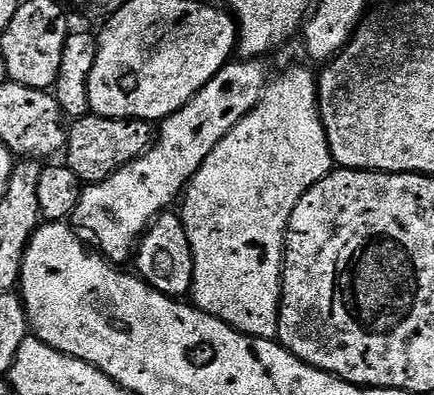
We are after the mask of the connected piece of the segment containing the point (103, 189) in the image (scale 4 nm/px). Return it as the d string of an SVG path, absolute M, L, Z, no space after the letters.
M237 59L224 65L184 107L160 122L159 140L145 154L112 173L107 180L90 184L82 192L81 201L77 205L75 214L76 220L81 220L89 229L97 229L101 225L101 229L105 233L111 232L113 221L117 221L117 233L107 234L101 241L102 247L100 246L106 254L111 255L114 262L125 263L121 261L127 260L128 257L130 260L141 234L149 228L159 214L166 212L172 206L169 204L176 197L178 200L184 194L189 182L199 171L203 159L207 159L207 155L211 155L211 151L215 151L218 143L258 105L267 84L265 63L261 59Z

